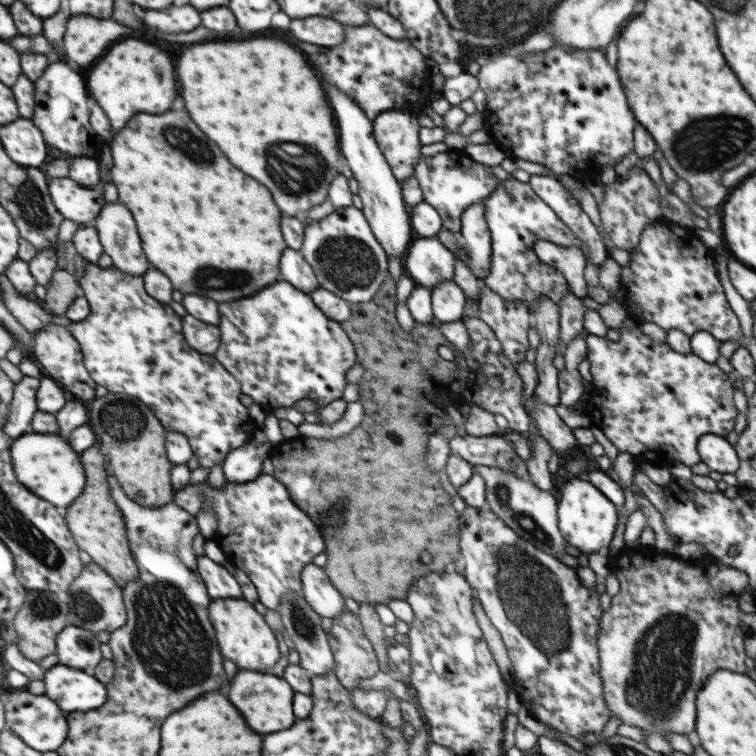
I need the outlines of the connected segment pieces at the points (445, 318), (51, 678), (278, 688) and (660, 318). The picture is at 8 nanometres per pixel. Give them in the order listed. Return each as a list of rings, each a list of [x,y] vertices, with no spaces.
[[[454,280],[436,284],[431,293],[434,316],[442,323],[456,322],[463,318],[467,298]]]
[[[58,663],[46,670],[42,679],[46,685],[44,695],[54,699],[54,701],[58,702],[58,706],[68,713],[84,713],[97,710],[97,708],[100,708],[106,702],[106,688],[104,688],[102,682],[98,682],[91,672]]]
[[[240,670],[234,676],[228,698],[240,710],[240,714],[254,732],[270,734],[294,725],[297,719],[292,706],[294,690],[283,679],[272,673],[264,674],[253,670]]]
[[[656,221],[644,229],[637,248],[630,251],[629,264],[623,267],[622,290],[624,306],[634,306],[634,316],[641,315],[644,322],[660,326],[666,332],[678,329],[690,338],[700,330],[708,331],[718,342],[745,339],[740,321],[732,310],[714,266],[714,251],[697,242],[690,231],[668,221]]]

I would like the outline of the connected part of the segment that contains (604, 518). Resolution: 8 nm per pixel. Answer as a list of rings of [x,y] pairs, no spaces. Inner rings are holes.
[[[587,478],[572,479],[563,483],[562,496],[558,501],[558,526],[568,546],[577,548],[582,554],[606,551],[614,538],[617,527],[618,507],[608,500]]]

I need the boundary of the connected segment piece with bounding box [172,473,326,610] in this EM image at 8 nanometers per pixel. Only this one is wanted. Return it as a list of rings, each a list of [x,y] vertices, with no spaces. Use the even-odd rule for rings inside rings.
[[[260,473],[253,481],[242,482],[242,484],[227,481],[225,487],[221,489],[215,489],[206,479],[194,485],[188,484],[182,490],[176,490],[172,502],[194,516],[202,507],[208,507],[208,505],[214,507],[216,519],[218,519],[218,530],[212,539],[225,551],[225,562],[230,562],[230,565],[242,570],[254,584],[259,595],[259,602],[265,607],[276,610],[280,599],[288,592],[296,598],[304,597],[301,594],[302,569],[311,564],[316,555],[325,552],[326,542],[321,529],[306,512],[302,512],[294,504],[289,490],[273,475]]]

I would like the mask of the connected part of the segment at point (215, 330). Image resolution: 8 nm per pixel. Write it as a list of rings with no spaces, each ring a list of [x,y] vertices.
[[[190,314],[182,318],[184,322],[183,335],[187,344],[202,354],[214,354],[220,347],[220,329],[217,326],[206,324]]]

